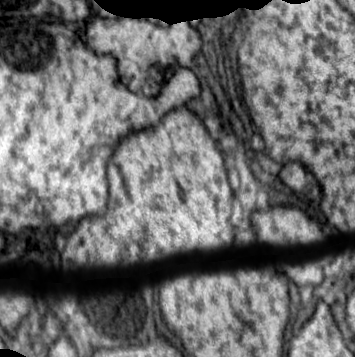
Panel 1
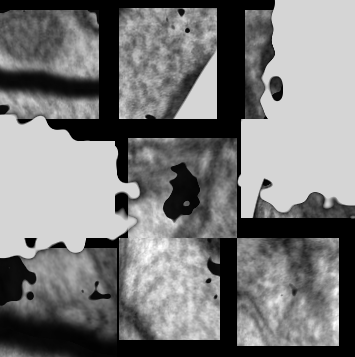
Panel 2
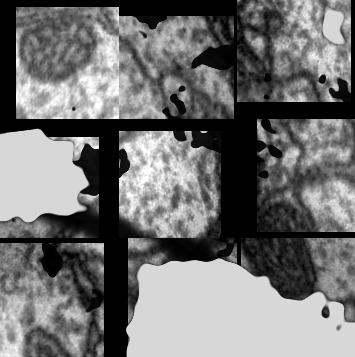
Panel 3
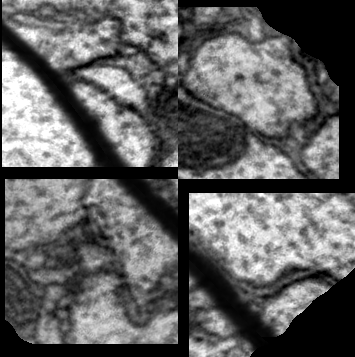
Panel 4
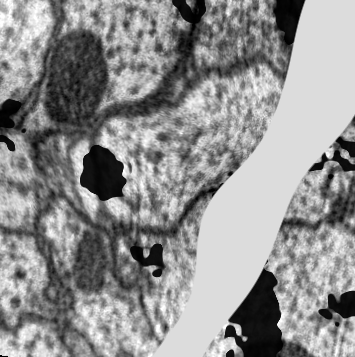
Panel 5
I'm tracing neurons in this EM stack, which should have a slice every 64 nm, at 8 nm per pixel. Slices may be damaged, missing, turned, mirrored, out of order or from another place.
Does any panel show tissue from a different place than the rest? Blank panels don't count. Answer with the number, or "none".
none

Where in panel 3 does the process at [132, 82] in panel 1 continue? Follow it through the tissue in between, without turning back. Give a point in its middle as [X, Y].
[185, 43]

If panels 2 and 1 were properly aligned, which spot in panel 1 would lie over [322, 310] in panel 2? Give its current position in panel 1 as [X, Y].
[63, 334]

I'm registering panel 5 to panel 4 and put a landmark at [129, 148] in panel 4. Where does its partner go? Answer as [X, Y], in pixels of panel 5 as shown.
[120, 143]

